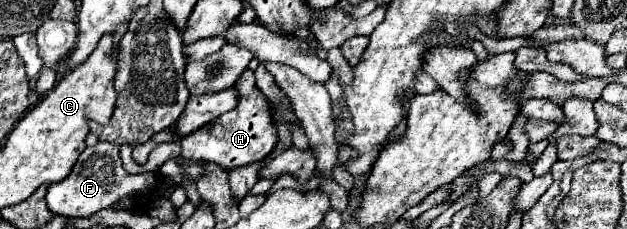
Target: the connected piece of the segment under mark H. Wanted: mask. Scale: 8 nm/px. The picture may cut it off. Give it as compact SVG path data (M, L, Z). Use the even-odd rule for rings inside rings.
M245 69L237 77L237 83L233 87L237 87L237 95L241 95L241 99L237 99L237 107L233 111L227 111L225 115L221 115L221 119L215 119L213 123L199 127L191 135L181 137L179 145L181 145L183 159L211 161L225 169L231 169L231 167L241 167L241 165L247 165L253 161L261 161L275 149L277 131L273 127L267 97L255 87L253 71Z

